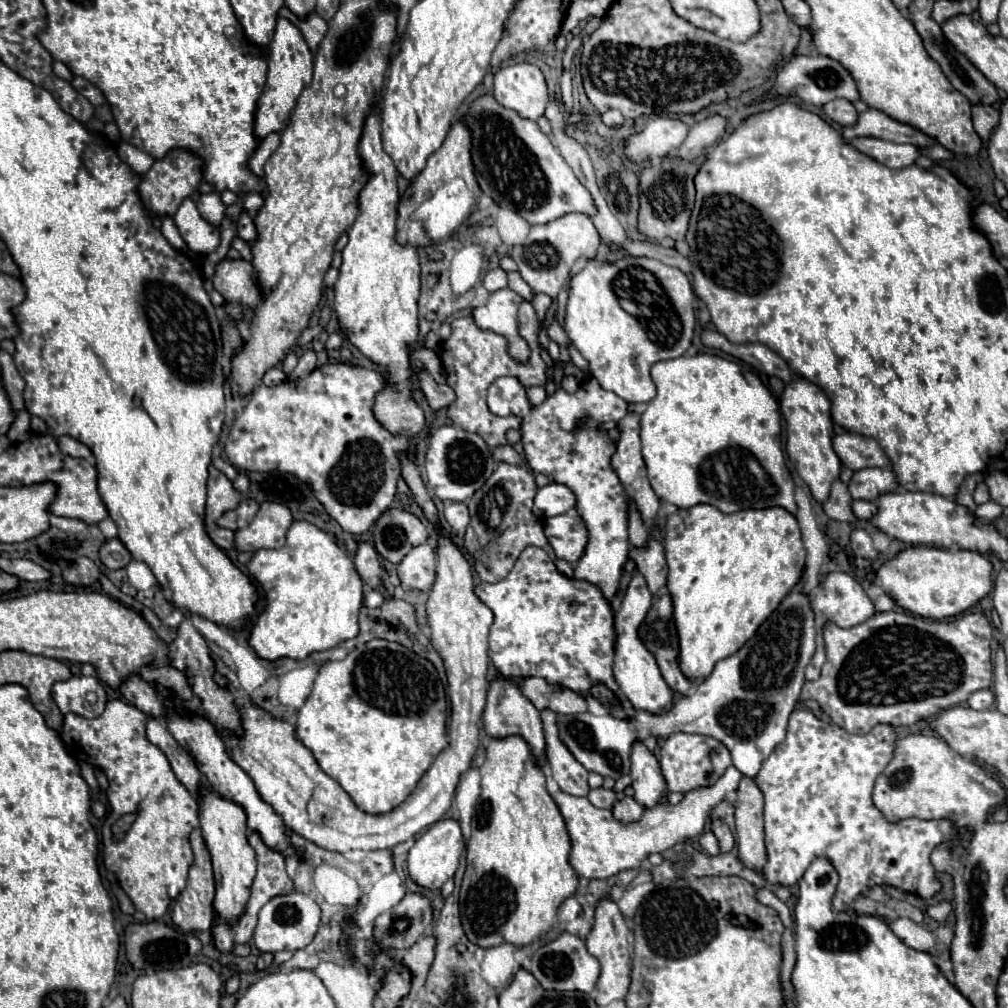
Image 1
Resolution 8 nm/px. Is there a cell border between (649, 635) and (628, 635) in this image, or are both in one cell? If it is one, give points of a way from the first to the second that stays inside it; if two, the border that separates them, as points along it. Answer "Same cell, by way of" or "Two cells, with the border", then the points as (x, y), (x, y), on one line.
Two cells, with the border (653, 604), (638, 629), (638, 637), (646, 646), (646, 649), (654, 655), (664, 681), (666, 681), (668, 687), (677, 696)

